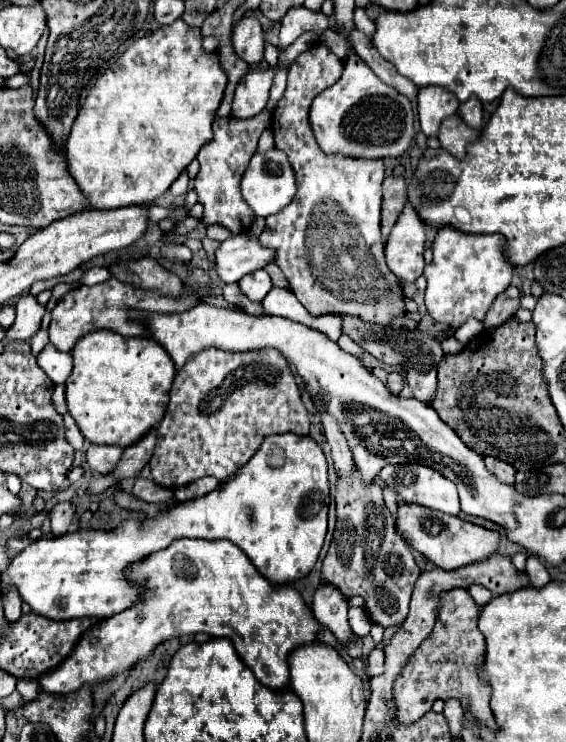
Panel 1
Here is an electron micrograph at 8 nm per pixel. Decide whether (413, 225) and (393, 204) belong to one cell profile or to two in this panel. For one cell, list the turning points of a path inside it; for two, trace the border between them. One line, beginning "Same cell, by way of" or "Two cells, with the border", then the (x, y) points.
Two cells, with the border (384, 241), (388, 240), (392, 227), (396, 224), (408, 200)

